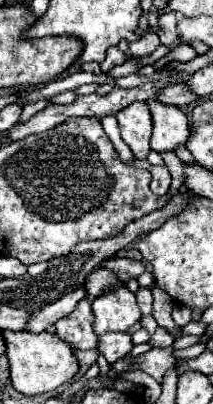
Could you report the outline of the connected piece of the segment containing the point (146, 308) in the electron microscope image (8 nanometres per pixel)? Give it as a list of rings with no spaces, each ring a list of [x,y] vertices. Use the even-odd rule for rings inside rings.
[[[139,286],[139,290],[135,292],[137,296],[137,302],[139,302],[139,308],[143,314],[151,314],[151,302],[153,302],[153,296],[151,296],[151,288],[147,286]]]

